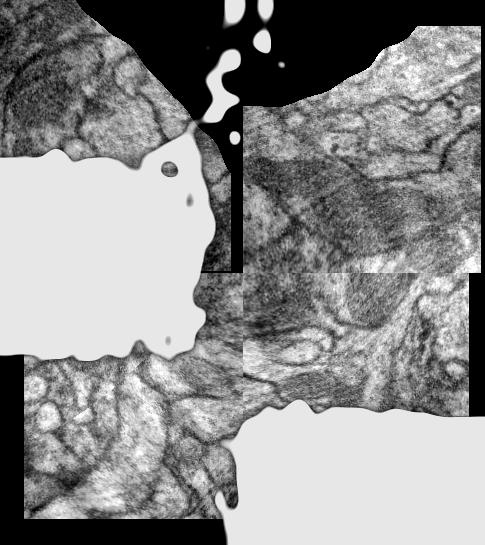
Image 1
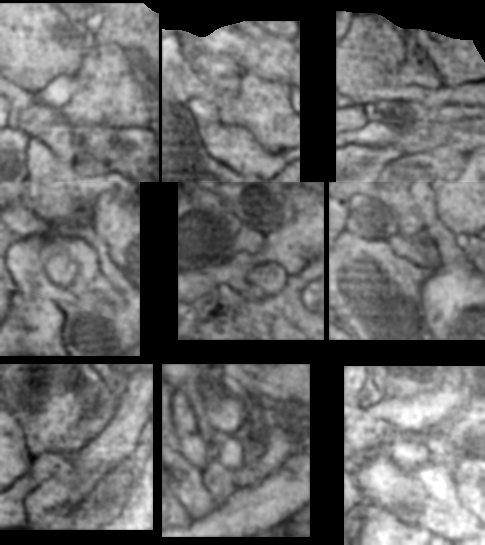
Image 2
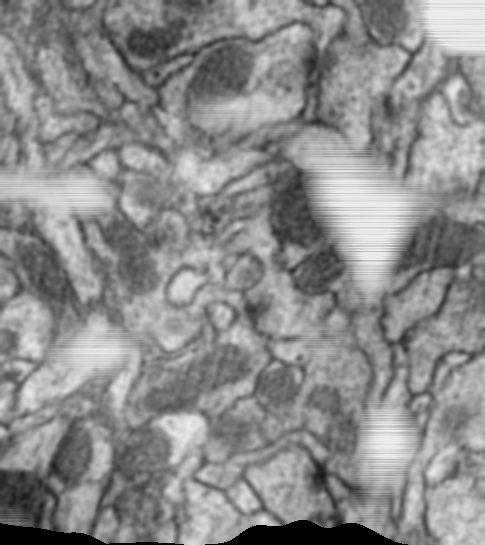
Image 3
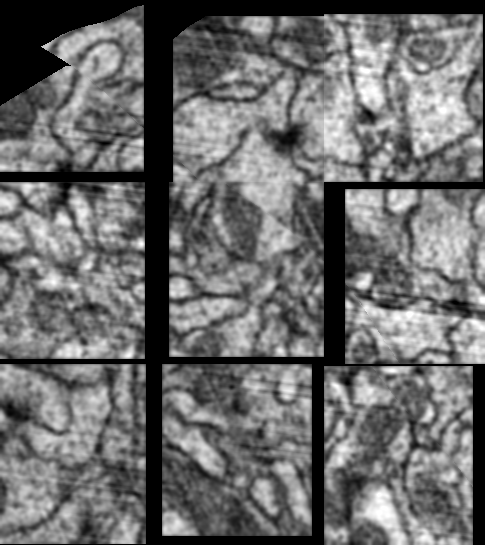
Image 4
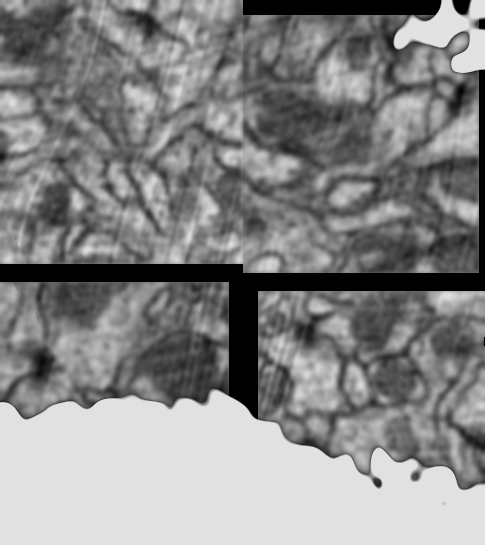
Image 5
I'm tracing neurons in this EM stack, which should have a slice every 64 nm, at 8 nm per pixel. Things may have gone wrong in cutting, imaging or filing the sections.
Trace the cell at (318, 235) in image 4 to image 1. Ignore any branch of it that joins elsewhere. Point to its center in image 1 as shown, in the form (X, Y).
(374, 273)

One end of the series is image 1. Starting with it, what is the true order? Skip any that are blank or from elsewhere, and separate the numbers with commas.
1, 2, 3, 5, 4

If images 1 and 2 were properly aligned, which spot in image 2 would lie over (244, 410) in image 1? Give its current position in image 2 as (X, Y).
(25, 336)

